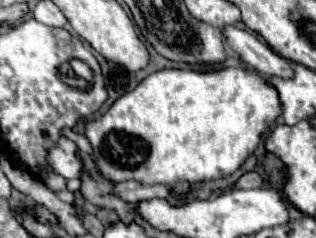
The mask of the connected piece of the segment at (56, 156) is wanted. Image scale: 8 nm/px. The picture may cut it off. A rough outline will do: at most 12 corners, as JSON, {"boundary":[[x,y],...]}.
{"boundary":[[60,138],[48,152],[48,166],[66,180],[80,178],[76,144]]}

